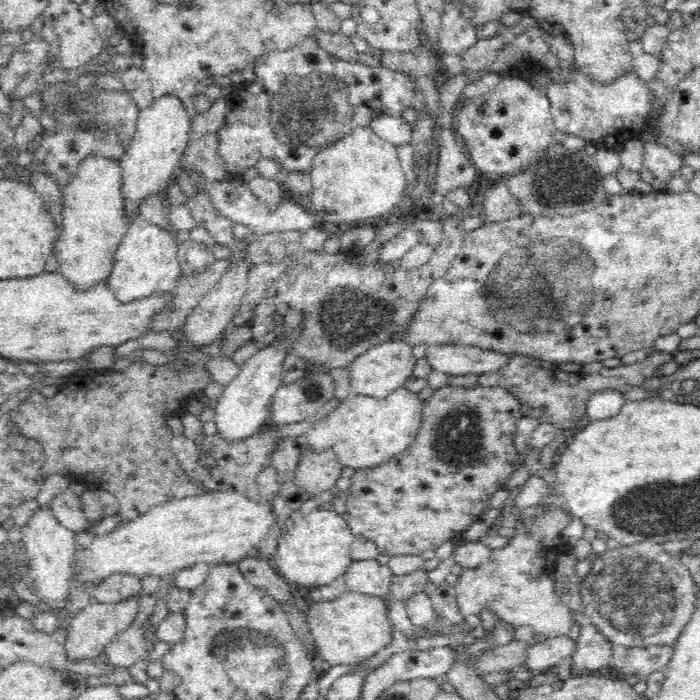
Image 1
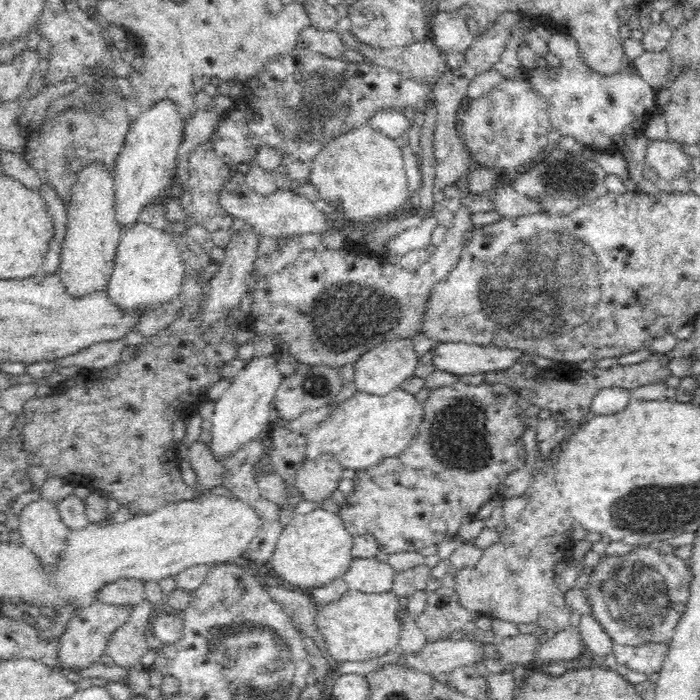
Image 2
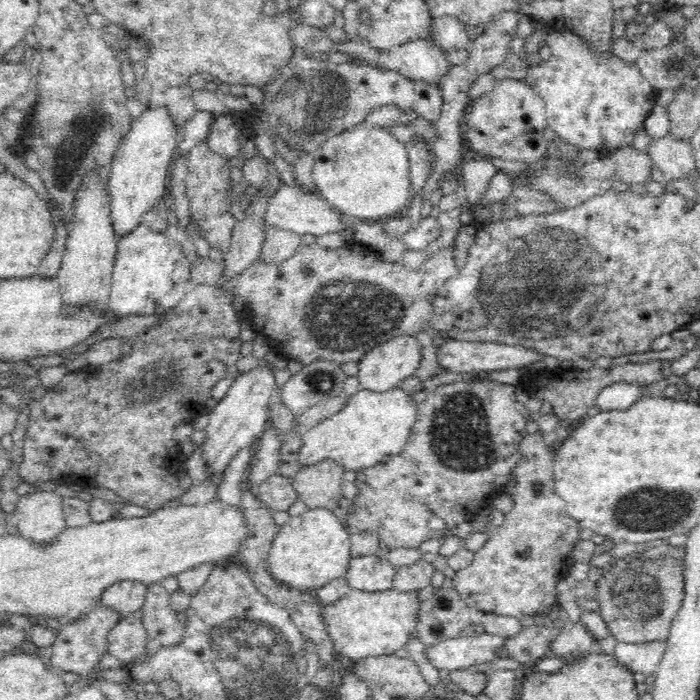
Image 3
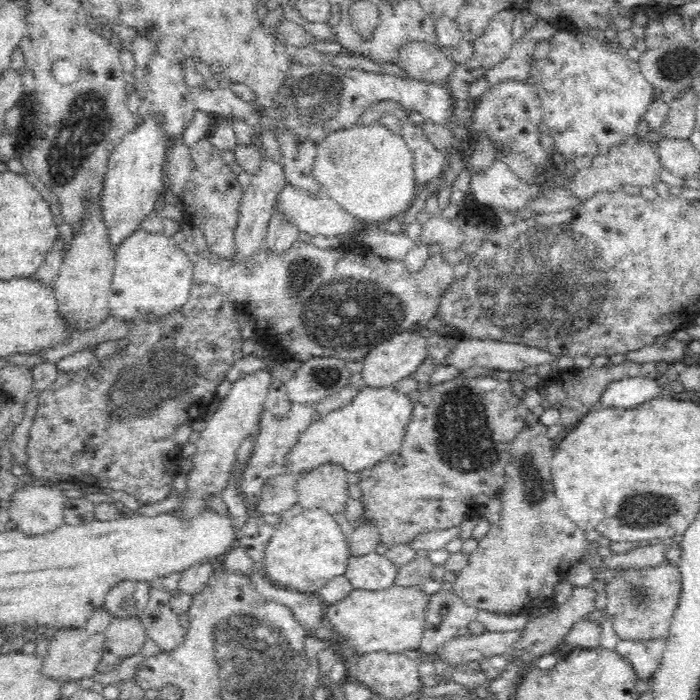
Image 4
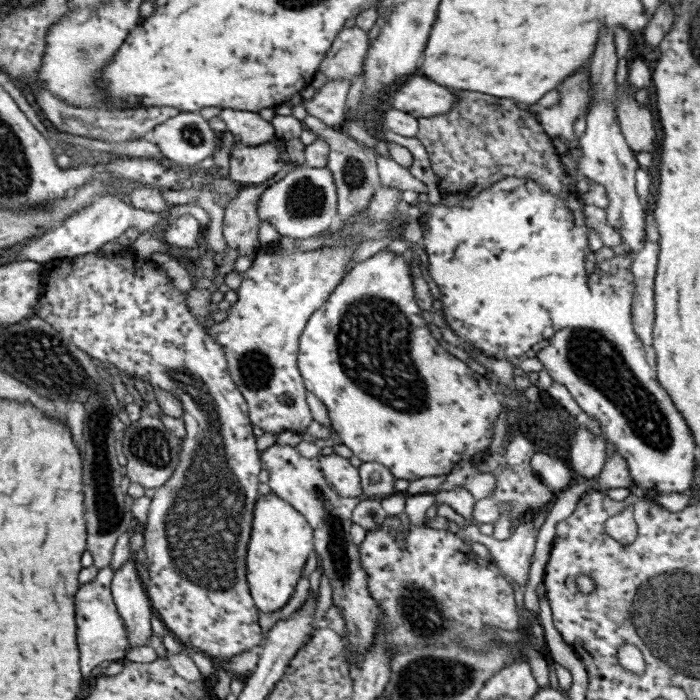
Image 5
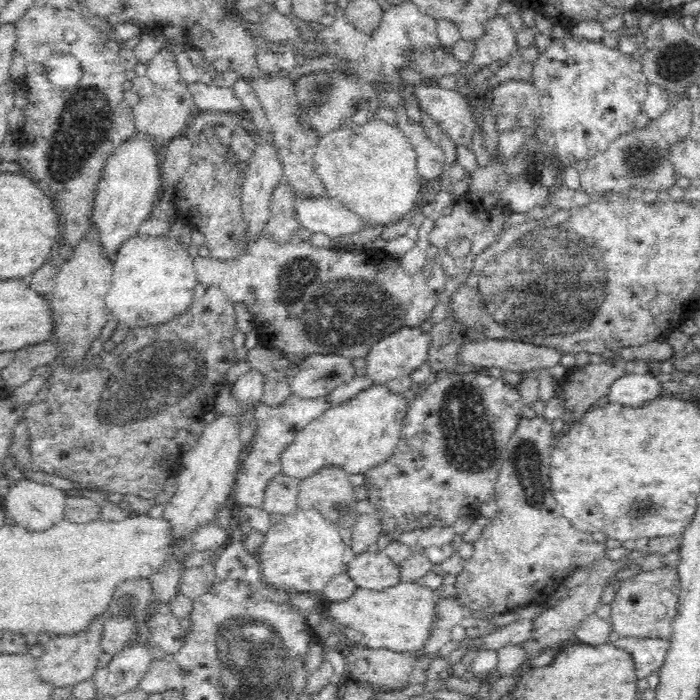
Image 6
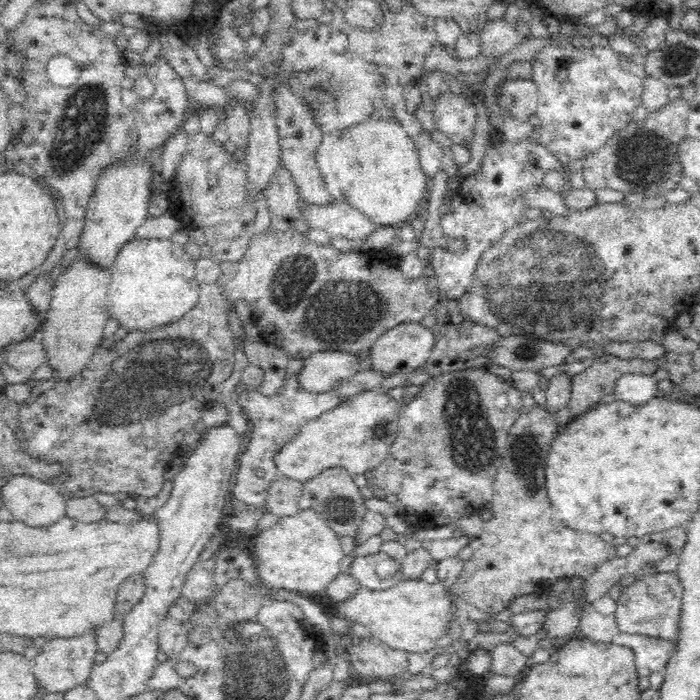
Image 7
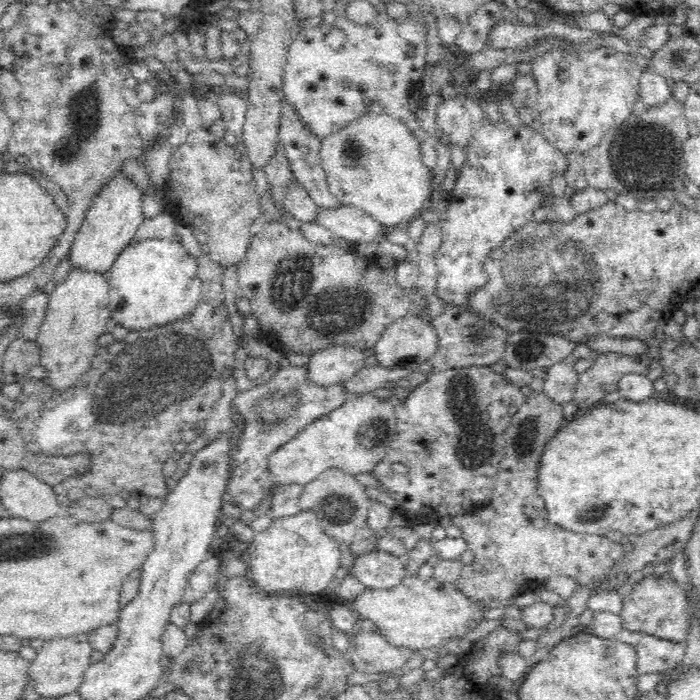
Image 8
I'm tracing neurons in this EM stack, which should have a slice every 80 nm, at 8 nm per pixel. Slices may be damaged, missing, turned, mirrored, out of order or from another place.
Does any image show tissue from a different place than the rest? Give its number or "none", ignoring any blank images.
5

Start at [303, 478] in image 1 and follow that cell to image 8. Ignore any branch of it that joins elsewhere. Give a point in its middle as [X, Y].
[341, 502]

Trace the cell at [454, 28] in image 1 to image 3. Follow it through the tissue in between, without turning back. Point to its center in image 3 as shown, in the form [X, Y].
[449, 35]

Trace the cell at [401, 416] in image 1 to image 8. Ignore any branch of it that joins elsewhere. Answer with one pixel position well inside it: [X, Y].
[354, 439]

